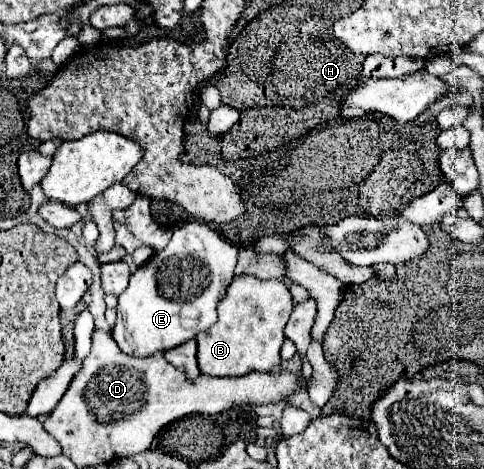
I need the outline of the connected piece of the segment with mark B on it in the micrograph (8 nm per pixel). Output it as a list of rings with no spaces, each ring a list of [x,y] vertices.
[[[234,276],[226,296],[218,304],[218,322],[210,330],[196,336],[198,366],[208,376],[246,376],[250,372],[272,372],[280,364],[280,348],[284,342],[284,326],[292,312],[292,296],[284,282],[260,280],[256,276]]]

